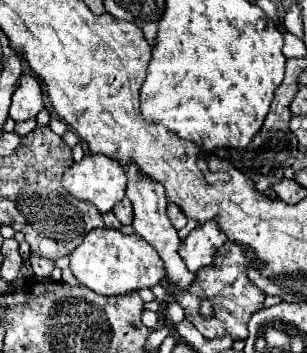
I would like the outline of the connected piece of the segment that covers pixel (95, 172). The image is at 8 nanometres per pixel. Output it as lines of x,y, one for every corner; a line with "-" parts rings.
84,155
82,161
74,163
72,167
68,167
68,171
64,171
62,185
72,197
86,201
86,203
92,203
92,205
96,205
96,209
100,213
106,213
106,211
112,211
112,207
124,199
126,173
122,171
118,161
114,161
106,155

